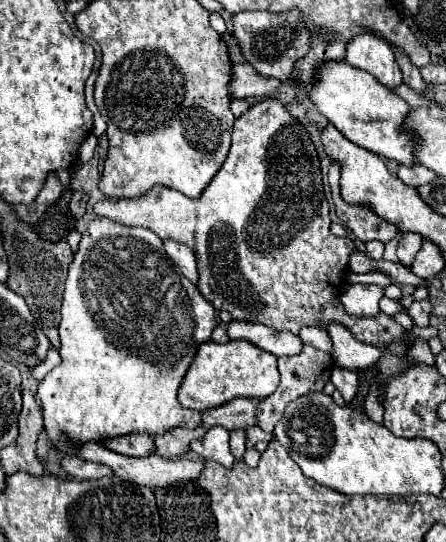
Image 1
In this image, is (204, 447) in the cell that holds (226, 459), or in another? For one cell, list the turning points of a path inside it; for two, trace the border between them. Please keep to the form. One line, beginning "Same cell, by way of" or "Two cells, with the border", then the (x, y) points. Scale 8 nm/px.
Same cell, by way of (218, 445)

